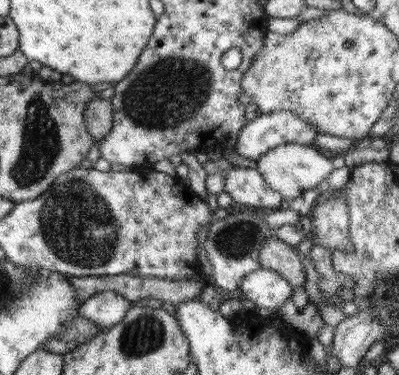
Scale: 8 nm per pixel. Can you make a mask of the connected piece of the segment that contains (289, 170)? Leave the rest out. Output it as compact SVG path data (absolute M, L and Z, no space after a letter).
M284 144L264 152L256 159L258 171L272 189L290 201L310 189L321 189L334 166L332 158L320 154L315 145Z

